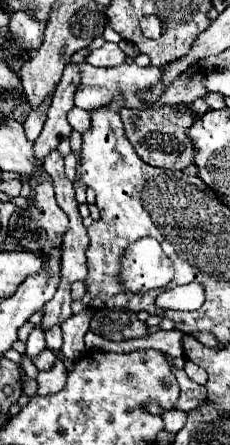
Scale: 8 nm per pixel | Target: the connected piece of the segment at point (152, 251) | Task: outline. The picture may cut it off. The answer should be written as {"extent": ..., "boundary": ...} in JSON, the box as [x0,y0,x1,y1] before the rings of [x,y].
{"extent":[120,238,172,294],"boundary":[[[140,238],[124,250],[120,282],[128,292],[138,294],[154,288],[164,288],[172,278],[172,262],[162,252],[158,240]]]}

